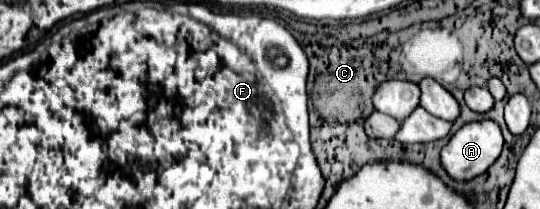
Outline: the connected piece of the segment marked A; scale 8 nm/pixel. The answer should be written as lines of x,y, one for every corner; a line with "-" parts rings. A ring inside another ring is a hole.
483,119
483,121
471,121
465,123
441,149
441,163
447,169
447,173
457,181
469,181
481,173
485,173
501,155
503,149
503,135
495,121

